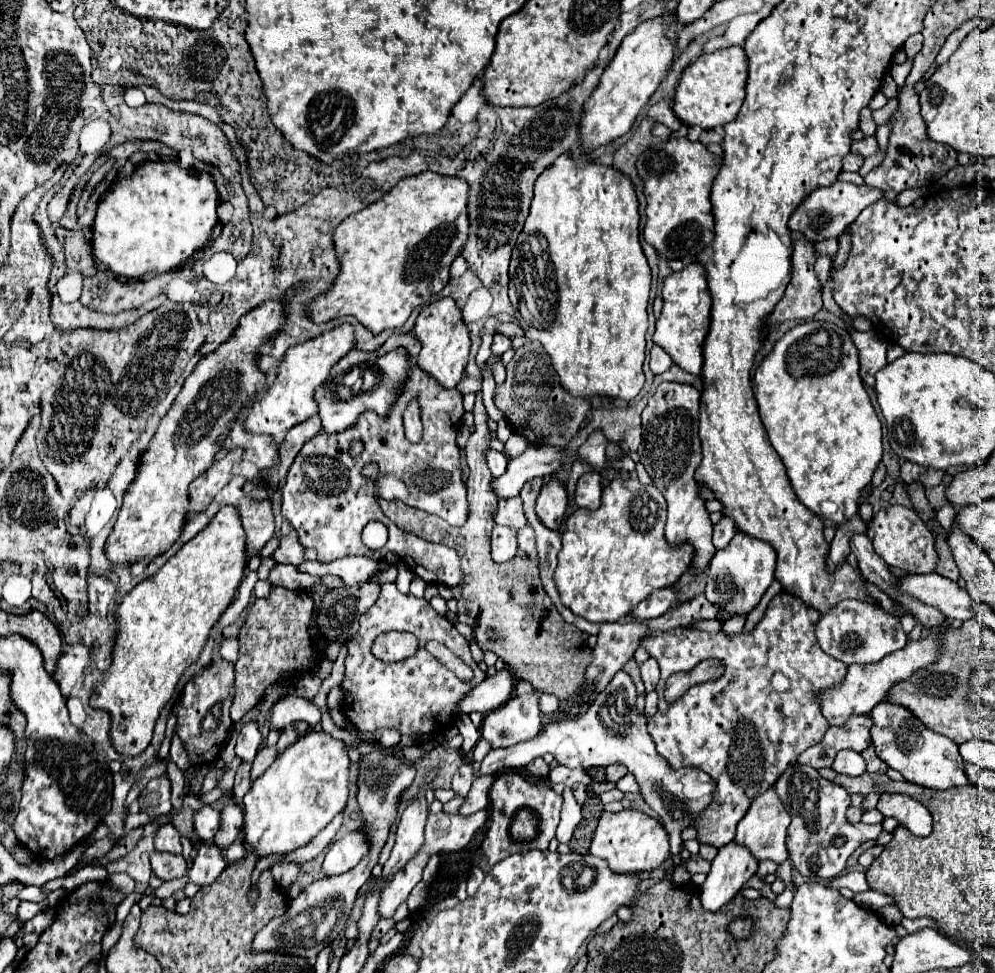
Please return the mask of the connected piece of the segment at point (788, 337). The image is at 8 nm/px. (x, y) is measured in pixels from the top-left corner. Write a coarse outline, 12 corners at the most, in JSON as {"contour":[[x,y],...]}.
{"contour":[[792,327],[752,389],[798,499],[848,523],[882,461],[848,331]]}

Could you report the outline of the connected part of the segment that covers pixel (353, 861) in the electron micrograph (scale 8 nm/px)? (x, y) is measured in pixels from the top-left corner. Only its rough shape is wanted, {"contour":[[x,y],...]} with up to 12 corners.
{"contour":[[348,831],[332,843],[322,863],[324,877],[354,869],[368,855],[368,835]]}

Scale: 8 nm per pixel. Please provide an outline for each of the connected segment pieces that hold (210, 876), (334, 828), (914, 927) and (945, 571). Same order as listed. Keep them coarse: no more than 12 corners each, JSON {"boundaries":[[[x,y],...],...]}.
{"boundaries":[[[216,845],[198,849],[188,881],[198,887],[214,883],[226,859]],[[338,813],[308,845],[288,853],[284,861],[306,863],[318,857],[342,827]],[[928,917],[902,919],[908,933],[916,933],[926,927],[940,931],[936,921]],[[936,531],[936,549],[940,561],[936,573],[956,581],[958,567],[948,549],[946,539],[942,539]]]}

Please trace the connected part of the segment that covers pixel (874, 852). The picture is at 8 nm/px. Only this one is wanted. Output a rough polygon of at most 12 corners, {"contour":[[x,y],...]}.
{"contour":[[882,845],[864,851],[858,859],[862,867],[870,867],[882,853]]}

